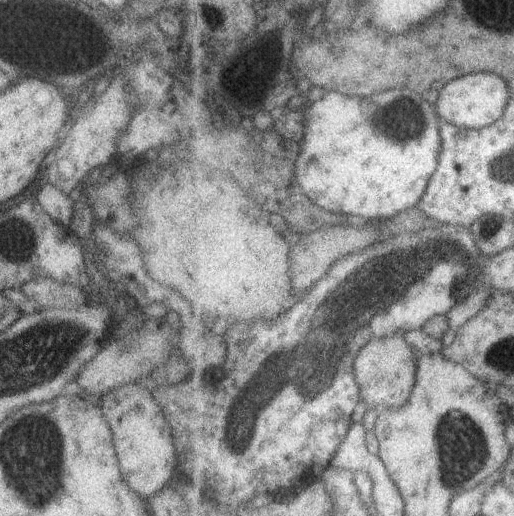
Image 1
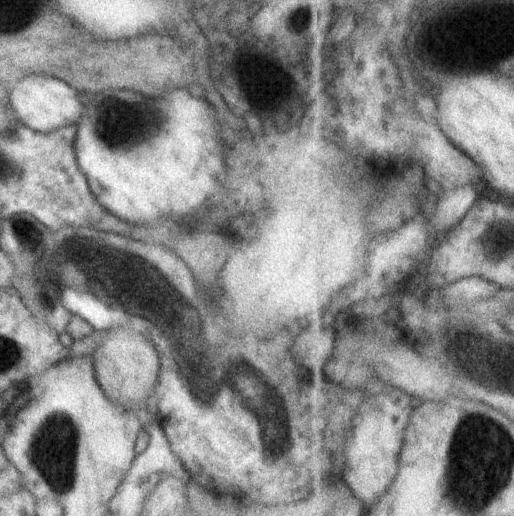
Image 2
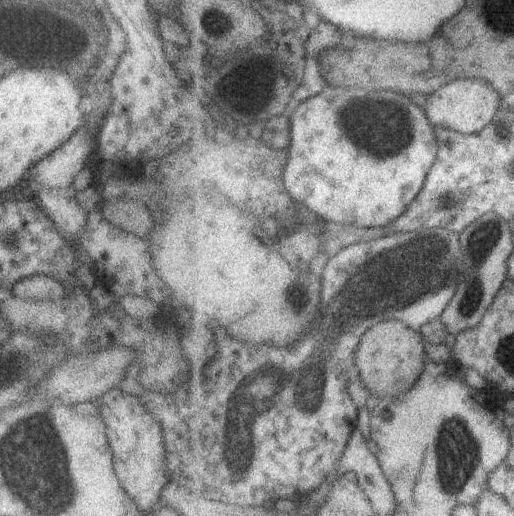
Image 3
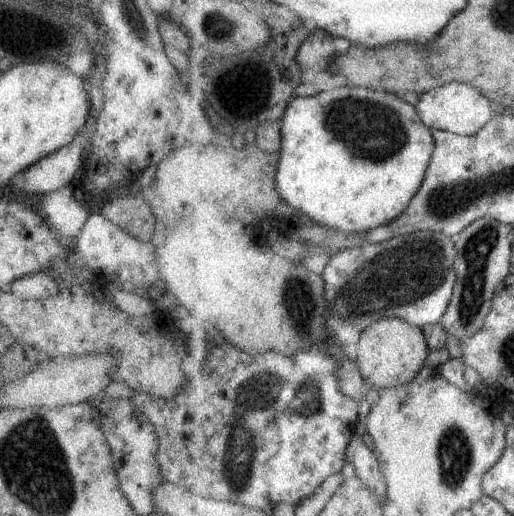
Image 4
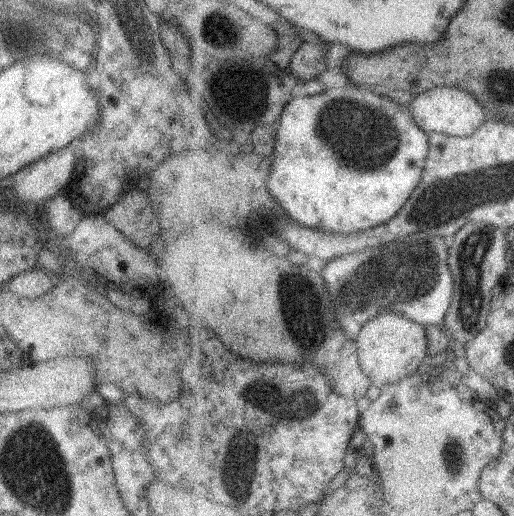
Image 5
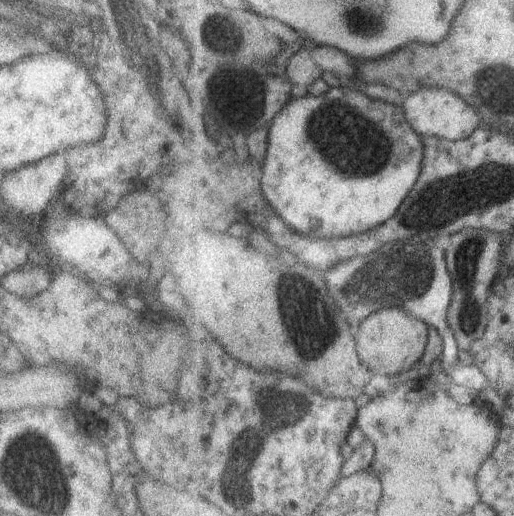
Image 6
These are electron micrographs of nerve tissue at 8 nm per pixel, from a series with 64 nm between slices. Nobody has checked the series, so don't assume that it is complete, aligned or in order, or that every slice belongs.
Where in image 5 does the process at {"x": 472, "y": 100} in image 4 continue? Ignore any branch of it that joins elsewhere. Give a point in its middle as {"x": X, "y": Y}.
{"x": 445, "y": 110}

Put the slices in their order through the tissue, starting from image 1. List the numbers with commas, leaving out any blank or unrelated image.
1, 2, 3, 4, 5, 6

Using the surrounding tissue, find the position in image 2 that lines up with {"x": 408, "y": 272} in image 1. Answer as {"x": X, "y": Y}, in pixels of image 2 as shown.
{"x": 105, "y": 272}

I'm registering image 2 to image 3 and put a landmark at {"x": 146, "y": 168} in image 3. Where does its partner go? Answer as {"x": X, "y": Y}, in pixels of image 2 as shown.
{"x": 367, "y": 168}

